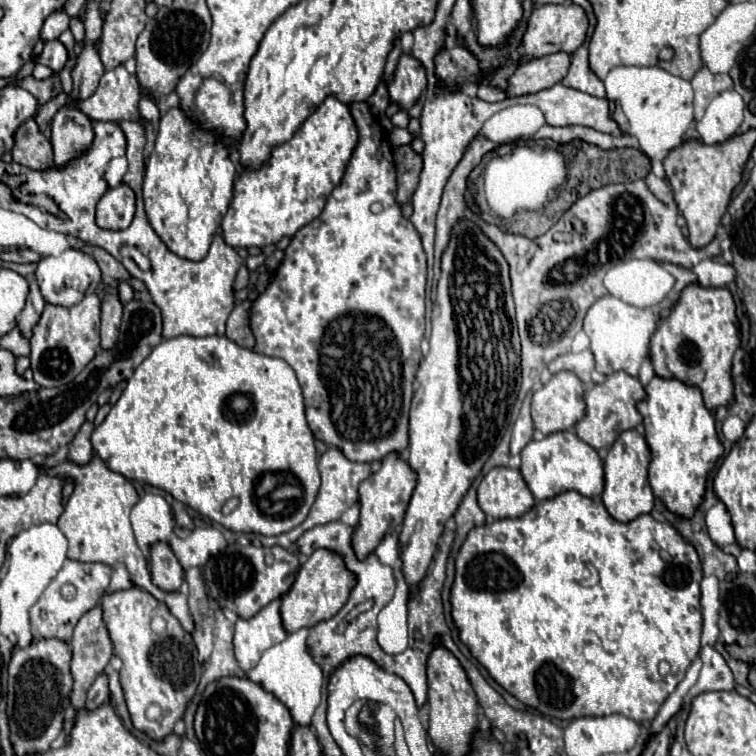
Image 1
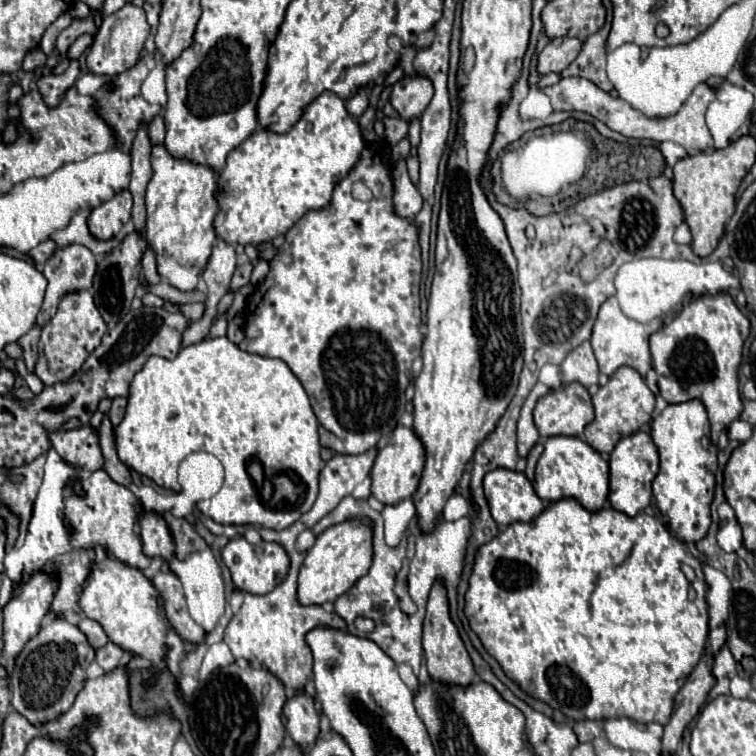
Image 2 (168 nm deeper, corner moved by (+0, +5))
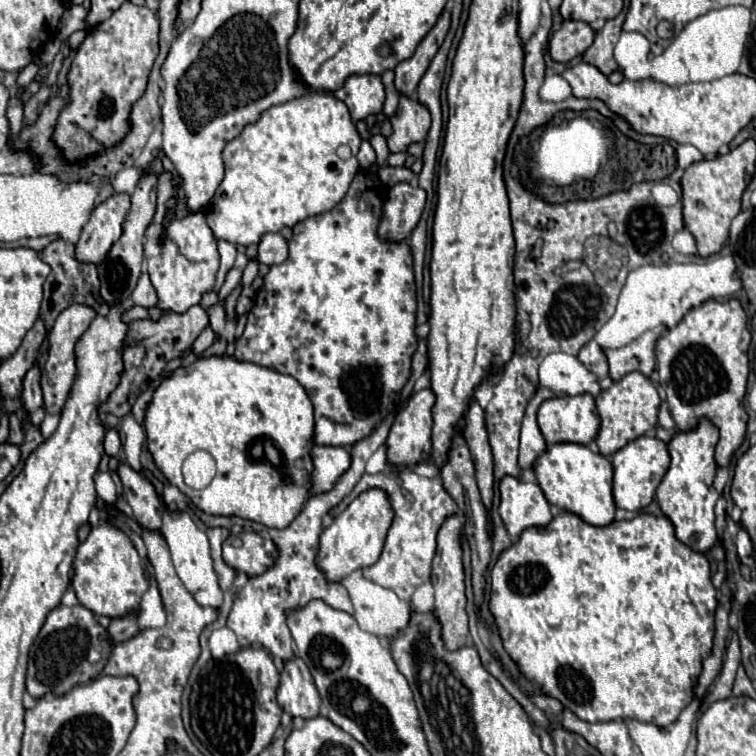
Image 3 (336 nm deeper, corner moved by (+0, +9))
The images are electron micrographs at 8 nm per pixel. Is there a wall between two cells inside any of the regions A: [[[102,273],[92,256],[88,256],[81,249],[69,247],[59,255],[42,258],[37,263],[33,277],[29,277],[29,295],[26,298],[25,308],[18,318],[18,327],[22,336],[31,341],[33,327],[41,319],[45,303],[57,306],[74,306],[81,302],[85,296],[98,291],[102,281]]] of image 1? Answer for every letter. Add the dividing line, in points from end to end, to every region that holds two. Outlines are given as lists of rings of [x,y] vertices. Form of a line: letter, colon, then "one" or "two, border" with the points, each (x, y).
A: two, border (33, 276), (40, 295), (46, 302)

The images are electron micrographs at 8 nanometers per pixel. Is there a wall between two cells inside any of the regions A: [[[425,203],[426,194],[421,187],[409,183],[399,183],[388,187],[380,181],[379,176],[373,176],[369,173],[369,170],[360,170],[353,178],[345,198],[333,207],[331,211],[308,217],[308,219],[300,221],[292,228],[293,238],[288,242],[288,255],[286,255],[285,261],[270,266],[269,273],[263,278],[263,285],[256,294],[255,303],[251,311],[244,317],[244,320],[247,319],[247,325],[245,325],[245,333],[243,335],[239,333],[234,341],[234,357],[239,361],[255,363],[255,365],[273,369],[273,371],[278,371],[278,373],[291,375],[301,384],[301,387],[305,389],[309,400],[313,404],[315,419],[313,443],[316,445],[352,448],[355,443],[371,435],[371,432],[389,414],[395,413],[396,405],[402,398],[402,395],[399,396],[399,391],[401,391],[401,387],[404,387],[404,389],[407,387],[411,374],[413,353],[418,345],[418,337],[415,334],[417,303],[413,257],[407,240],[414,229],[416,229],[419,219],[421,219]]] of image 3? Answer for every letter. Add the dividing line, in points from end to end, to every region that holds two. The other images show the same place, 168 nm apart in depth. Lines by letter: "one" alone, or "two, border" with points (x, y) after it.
A: two, border (389, 187), (382, 203), (376, 234), (385, 241), (406, 241)

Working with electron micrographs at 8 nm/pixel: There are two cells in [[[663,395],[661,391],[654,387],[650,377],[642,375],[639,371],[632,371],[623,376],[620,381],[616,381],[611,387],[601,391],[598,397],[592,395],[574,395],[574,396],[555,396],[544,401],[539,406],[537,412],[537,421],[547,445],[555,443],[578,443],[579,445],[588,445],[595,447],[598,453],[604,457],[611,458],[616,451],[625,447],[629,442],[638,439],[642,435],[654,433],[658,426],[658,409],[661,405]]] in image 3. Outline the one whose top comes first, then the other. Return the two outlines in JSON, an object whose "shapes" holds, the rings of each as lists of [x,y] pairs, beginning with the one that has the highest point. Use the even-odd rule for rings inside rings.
{"shapes":[[[[632,371],[620,381],[614,382],[611,387],[601,391],[595,398],[601,423],[593,447],[604,457],[611,458],[616,451],[634,439],[654,433],[658,426],[658,409],[662,399],[661,391],[654,387],[651,378],[639,371]]],[[[589,394],[555,396],[539,406],[537,421],[547,445],[555,443],[578,443],[593,445],[600,429],[601,418],[596,408],[595,398]]]]}

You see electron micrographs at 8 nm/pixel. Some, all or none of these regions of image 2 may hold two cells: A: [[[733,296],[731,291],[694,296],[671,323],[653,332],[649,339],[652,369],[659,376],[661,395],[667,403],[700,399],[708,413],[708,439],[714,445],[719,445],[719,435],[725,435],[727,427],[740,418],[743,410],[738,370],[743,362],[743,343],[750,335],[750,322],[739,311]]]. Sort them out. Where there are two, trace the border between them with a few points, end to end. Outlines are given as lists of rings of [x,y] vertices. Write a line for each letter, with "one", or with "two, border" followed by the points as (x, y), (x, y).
A: one

